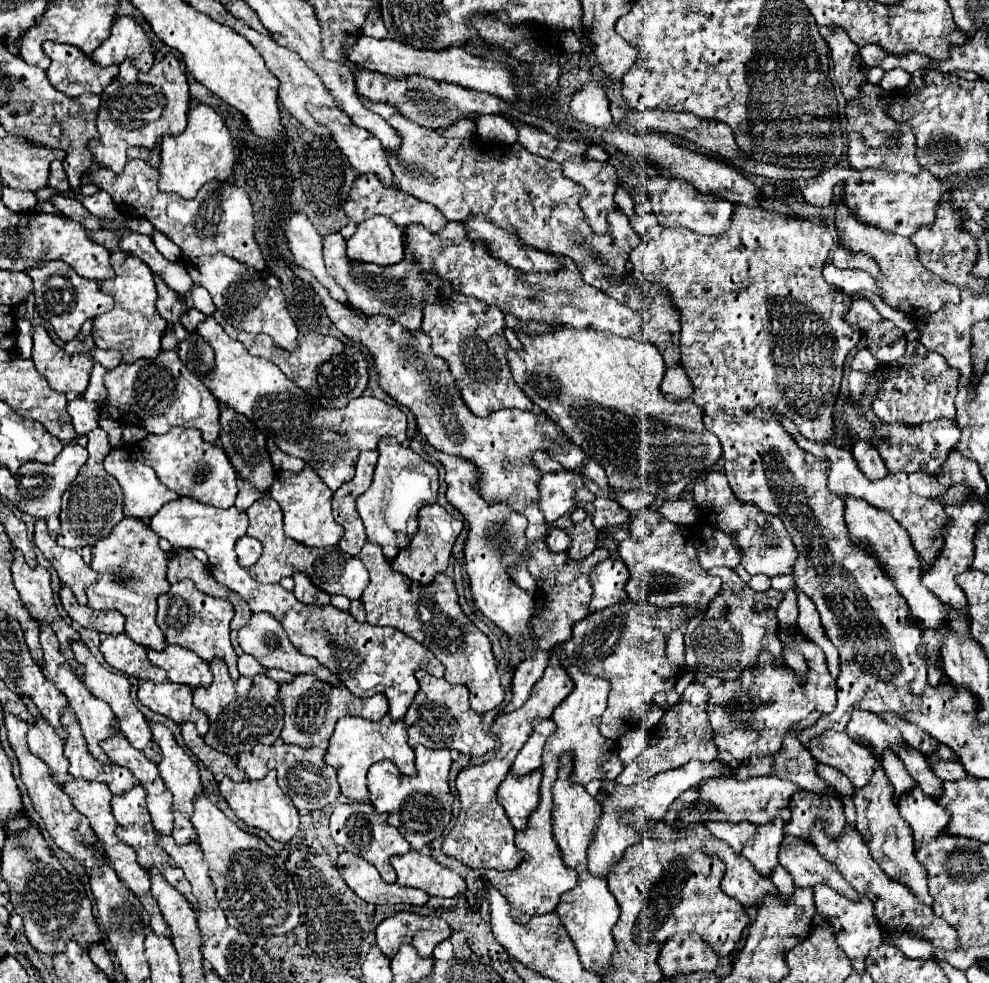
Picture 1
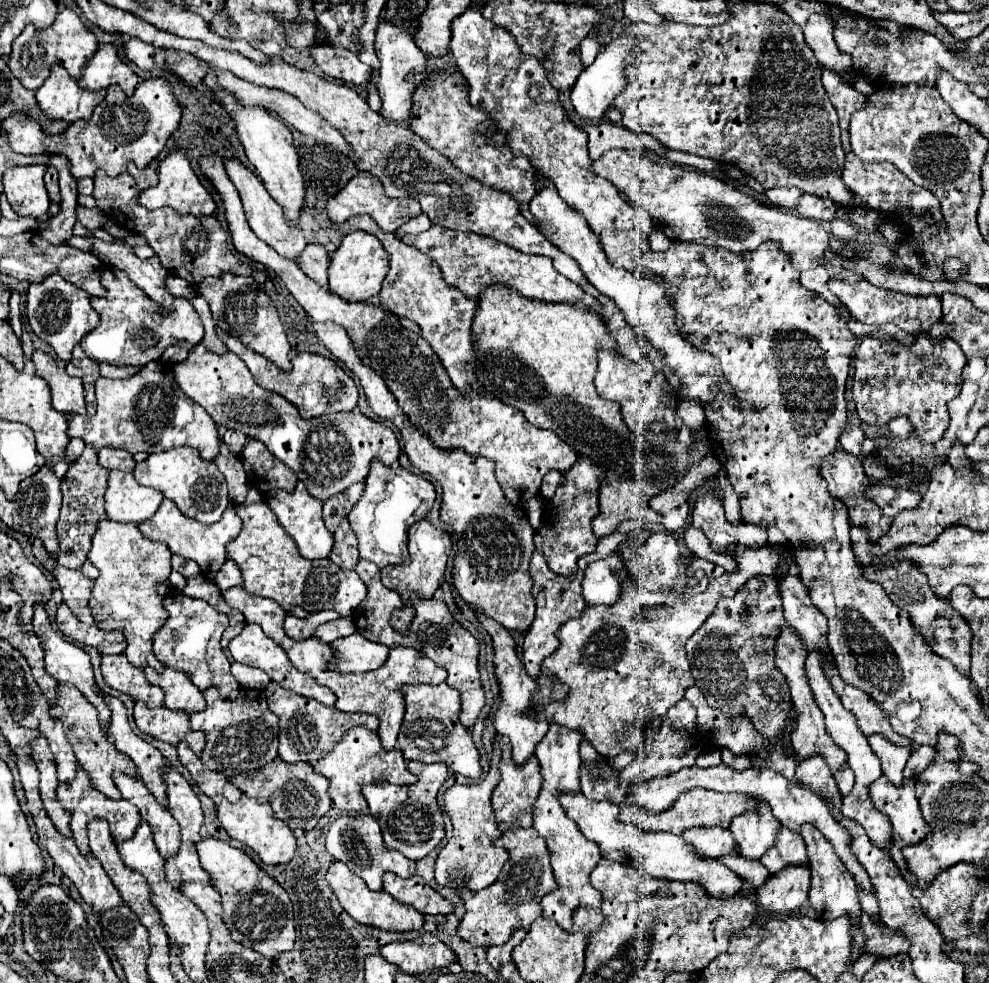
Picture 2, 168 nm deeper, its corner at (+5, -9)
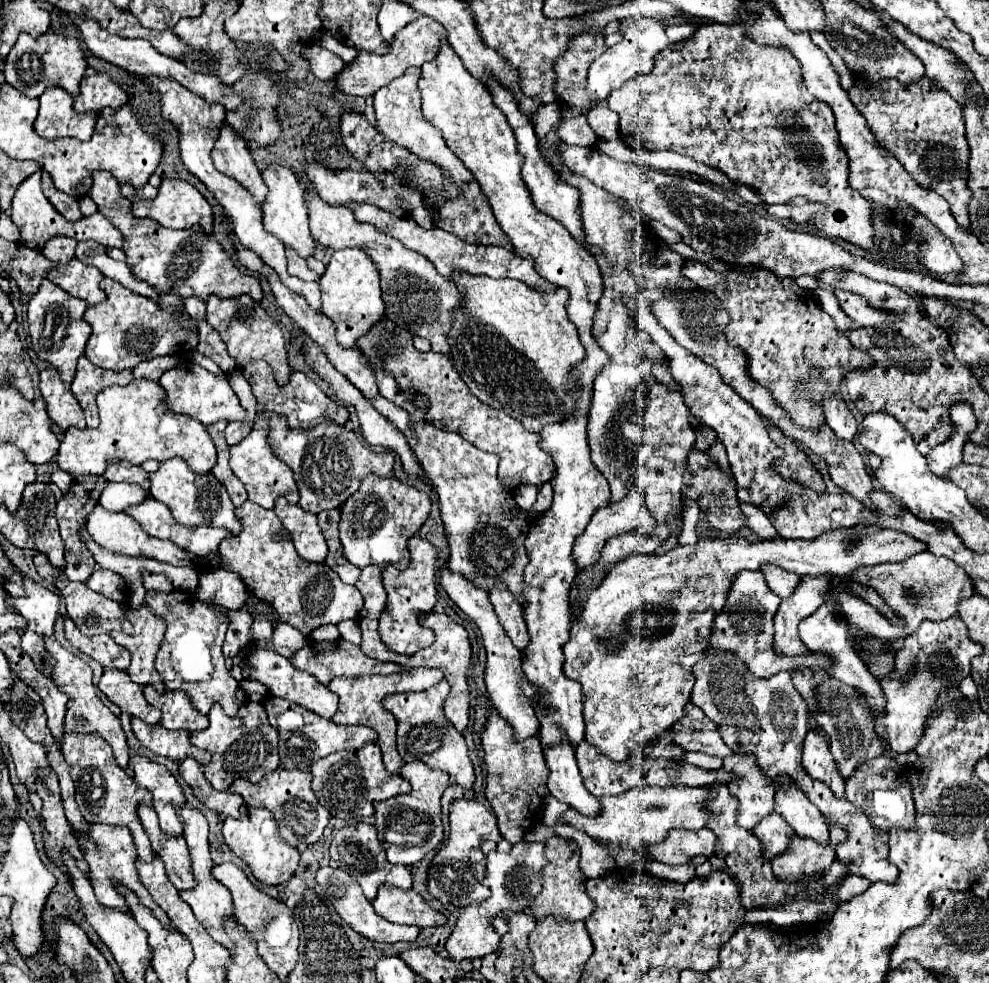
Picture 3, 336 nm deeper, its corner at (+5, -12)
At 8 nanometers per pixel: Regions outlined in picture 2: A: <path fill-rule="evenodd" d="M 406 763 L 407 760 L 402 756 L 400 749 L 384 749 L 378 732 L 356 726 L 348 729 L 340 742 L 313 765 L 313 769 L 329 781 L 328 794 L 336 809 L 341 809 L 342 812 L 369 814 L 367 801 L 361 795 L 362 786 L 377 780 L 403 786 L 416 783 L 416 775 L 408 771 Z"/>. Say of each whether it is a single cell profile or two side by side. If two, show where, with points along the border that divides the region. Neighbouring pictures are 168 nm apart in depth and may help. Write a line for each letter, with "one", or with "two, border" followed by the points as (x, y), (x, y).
A: one

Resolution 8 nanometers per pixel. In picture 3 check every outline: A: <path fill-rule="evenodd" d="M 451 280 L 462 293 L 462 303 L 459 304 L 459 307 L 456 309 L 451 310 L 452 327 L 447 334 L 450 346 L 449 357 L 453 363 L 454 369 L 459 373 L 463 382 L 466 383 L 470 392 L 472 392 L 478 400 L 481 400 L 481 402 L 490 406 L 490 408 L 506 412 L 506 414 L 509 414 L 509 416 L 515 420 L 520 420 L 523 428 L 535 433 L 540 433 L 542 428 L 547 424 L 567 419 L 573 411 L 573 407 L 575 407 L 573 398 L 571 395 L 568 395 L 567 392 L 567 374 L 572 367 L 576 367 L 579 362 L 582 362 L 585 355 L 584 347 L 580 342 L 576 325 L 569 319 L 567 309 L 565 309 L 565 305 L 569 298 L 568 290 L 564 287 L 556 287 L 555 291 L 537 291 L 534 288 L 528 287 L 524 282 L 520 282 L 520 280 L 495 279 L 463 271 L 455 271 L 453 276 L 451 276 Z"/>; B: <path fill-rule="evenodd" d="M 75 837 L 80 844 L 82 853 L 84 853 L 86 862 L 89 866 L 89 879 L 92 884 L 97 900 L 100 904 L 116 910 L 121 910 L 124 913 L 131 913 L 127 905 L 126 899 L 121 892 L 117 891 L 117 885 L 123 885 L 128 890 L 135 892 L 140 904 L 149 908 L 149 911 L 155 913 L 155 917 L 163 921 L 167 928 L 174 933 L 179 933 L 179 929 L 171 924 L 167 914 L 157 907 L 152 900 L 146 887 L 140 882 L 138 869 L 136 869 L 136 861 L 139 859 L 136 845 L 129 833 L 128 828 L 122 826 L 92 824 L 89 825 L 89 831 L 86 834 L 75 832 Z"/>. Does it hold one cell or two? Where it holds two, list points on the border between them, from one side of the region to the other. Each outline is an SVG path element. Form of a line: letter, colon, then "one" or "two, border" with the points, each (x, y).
A: one
B: one

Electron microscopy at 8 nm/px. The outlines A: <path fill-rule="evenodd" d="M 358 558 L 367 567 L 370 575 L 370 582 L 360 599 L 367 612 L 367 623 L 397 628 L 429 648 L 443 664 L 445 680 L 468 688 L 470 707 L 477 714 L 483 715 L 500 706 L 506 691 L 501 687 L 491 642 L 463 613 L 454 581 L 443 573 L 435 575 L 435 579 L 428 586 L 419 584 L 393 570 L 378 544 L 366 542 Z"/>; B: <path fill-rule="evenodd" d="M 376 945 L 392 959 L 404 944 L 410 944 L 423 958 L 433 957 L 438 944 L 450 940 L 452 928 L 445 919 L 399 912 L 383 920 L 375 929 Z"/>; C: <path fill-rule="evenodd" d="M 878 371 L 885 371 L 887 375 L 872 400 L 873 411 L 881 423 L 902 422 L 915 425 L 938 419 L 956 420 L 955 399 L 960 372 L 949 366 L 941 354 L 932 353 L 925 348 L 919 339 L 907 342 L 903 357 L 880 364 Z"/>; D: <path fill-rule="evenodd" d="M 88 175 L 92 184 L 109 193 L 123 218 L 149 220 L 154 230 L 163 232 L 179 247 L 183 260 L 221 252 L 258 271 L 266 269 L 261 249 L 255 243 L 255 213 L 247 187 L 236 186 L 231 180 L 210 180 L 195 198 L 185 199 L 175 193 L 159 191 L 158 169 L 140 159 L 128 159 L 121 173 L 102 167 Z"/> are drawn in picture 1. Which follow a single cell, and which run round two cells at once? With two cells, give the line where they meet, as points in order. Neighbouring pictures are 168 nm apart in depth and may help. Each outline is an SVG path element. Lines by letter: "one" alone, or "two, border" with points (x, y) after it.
A: one
B: one
C: one
D: one

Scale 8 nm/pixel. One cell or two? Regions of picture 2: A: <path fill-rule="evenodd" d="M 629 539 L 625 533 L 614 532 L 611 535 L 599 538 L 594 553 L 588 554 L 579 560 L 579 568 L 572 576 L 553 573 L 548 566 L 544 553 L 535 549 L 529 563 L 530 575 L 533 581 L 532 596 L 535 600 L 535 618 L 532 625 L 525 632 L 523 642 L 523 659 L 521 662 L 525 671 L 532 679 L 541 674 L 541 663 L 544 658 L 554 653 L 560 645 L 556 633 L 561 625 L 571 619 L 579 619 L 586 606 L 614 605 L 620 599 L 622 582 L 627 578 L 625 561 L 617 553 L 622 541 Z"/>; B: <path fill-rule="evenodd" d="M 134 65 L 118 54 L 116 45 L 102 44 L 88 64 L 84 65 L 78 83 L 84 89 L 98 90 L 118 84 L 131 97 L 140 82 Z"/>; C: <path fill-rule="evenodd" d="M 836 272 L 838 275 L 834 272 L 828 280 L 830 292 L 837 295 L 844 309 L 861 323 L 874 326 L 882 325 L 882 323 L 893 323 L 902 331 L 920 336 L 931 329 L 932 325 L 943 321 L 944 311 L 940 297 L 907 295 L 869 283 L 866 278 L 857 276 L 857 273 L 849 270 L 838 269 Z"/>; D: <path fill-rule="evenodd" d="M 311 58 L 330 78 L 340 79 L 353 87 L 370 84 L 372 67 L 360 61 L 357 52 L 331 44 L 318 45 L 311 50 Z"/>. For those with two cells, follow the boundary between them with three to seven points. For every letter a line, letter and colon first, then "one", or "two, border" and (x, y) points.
A: two, border (615, 551), (603, 558), (591, 561), (585, 567), (580, 587), (581, 596), (587, 605)
B: one
C: one
D: one

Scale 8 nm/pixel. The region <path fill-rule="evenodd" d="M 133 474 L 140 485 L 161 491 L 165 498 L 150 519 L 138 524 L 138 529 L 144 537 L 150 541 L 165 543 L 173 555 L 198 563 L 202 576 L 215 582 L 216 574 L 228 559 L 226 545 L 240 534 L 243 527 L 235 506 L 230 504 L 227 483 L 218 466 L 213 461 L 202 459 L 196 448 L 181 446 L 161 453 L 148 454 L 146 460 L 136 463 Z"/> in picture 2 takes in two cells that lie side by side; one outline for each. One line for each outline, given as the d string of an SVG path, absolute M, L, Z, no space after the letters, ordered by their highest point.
M181 446L148 454L146 460L136 463L133 474L140 485L161 491L164 498L176 503L181 513L201 523L217 523L231 505L223 473L213 461L202 459L193 447Z
M166 498L163 499L160 508L156 510L156 513L150 519L138 524L138 529L150 541L165 543L173 555L178 555L198 563L202 576L211 582L215 582L216 574L228 559L226 545L240 534L242 527L243 524L240 516L236 513L235 506L233 505L229 505L224 510L220 521L207 524L186 517L178 509L176 503Z

